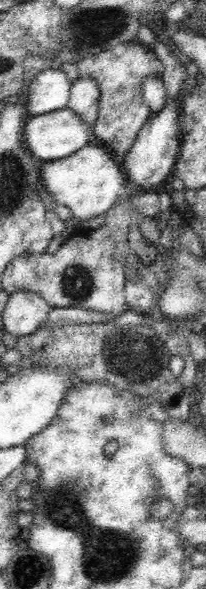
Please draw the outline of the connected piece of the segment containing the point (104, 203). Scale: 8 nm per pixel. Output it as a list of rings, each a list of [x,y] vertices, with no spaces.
[[[83,146],[67,158],[45,162],[41,168],[41,178],[54,202],[71,209],[77,220],[105,215],[115,205],[121,190],[129,187],[120,160],[99,146]]]

